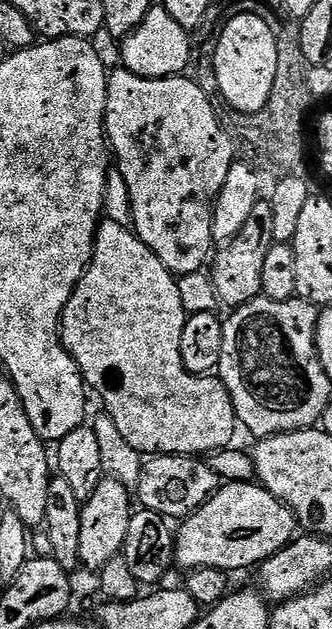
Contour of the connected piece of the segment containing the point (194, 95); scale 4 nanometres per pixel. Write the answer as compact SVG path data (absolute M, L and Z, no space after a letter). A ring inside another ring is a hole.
M122 66L116 68L116 72L114 69L107 78L107 142L113 153L114 163L115 160L119 163L116 164L117 170L125 178L125 186L129 186L129 198L133 202L133 231L141 242L145 242L145 246L149 246L149 250L153 250L153 254L157 254L157 258L161 258L163 265L175 273L176 277L188 276L200 271L212 255L211 223L215 213L215 200L221 194L221 186L225 186L229 170L237 163L237 149L231 142L231 136L222 126L220 113L215 113L215 108L211 105L210 98L203 93L201 85L187 80L186 75L150 80L133 74L128 68Z

